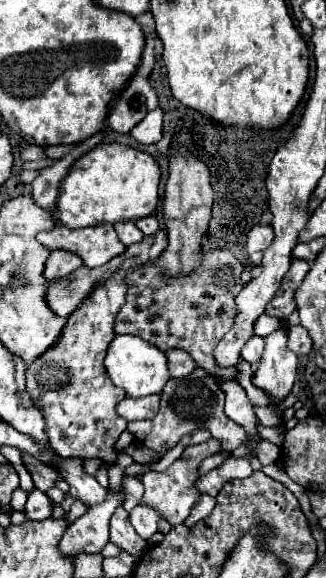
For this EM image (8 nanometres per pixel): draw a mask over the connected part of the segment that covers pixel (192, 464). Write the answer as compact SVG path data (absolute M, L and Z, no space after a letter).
M210 438L208 442L204 444L198 444L198 446L188 446L188 452L182 454L182 458L178 458L170 468L166 468L164 472L146 472L142 476L142 484L144 484L144 496L142 496L142 502L144 506L150 506L154 508L166 522L170 522L170 526L176 526L176 524L182 524L192 508L196 506L196 500L200 500L202 492L196 488L196 480L200 478L198 474L198 468L202 464L204 458L212 456L212 454L218 454L220 452L220 440L216 438Z

